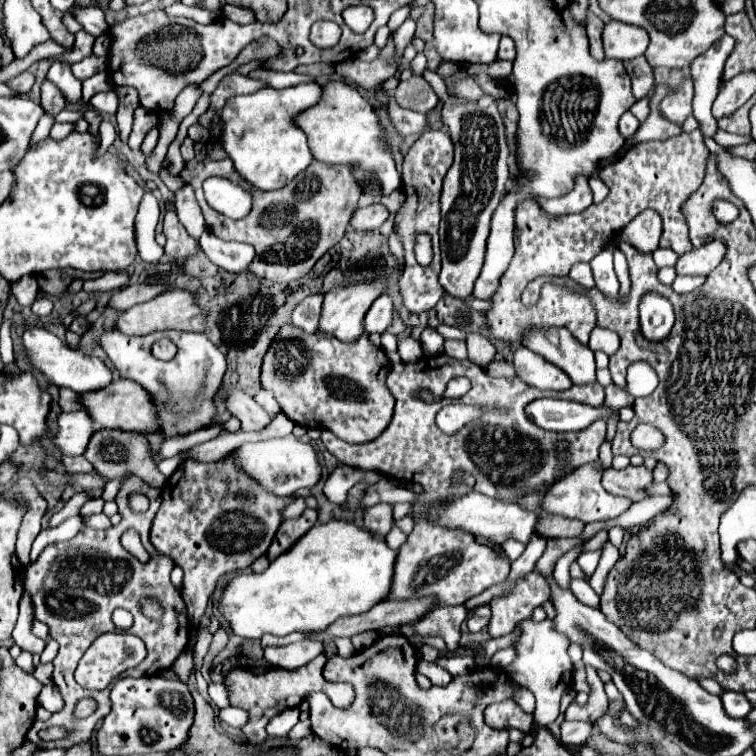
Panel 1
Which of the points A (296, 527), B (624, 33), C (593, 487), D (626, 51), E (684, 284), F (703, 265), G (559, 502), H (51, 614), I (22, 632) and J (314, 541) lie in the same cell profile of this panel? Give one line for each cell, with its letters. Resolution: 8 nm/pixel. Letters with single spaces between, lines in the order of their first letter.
A
B D
C G
E
F
H
I
J

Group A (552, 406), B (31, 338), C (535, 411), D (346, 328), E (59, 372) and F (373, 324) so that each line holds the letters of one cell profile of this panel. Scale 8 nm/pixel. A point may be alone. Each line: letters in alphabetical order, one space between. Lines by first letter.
A C
B E
D
F

